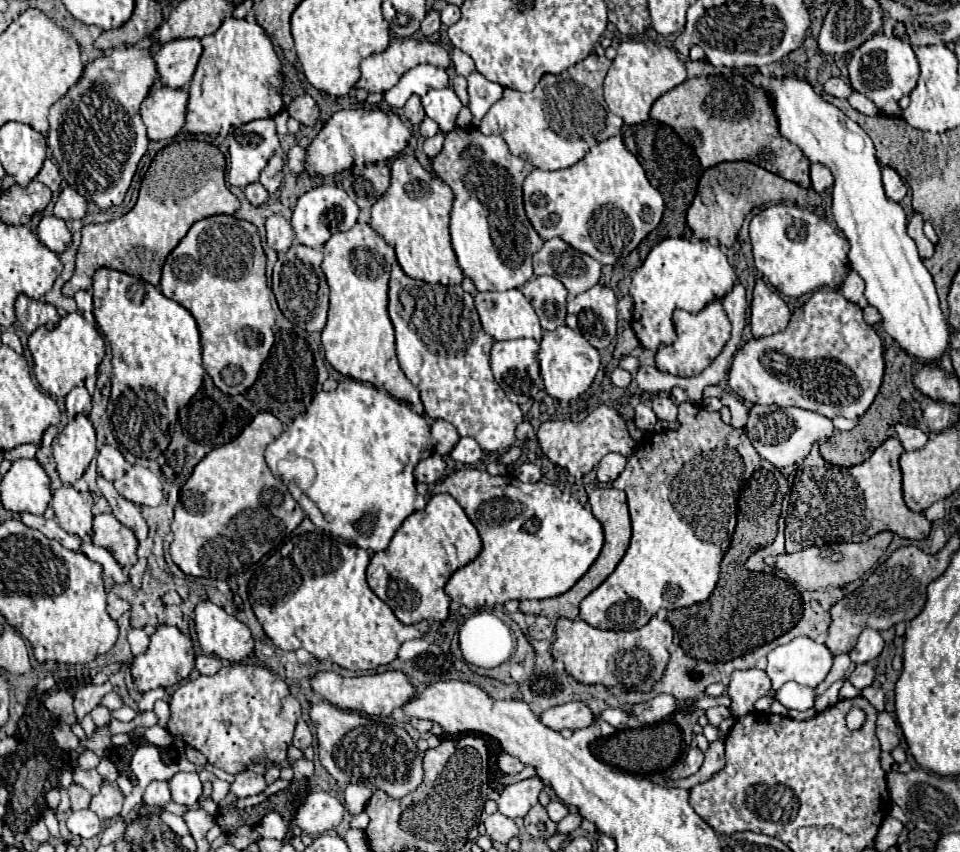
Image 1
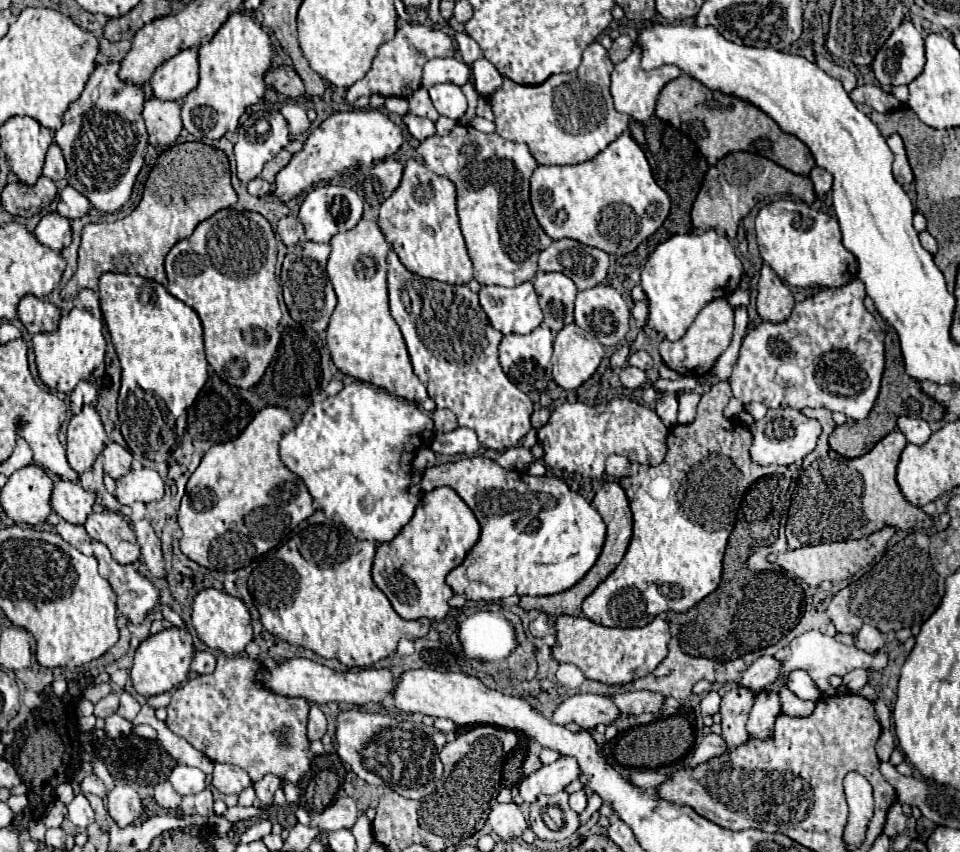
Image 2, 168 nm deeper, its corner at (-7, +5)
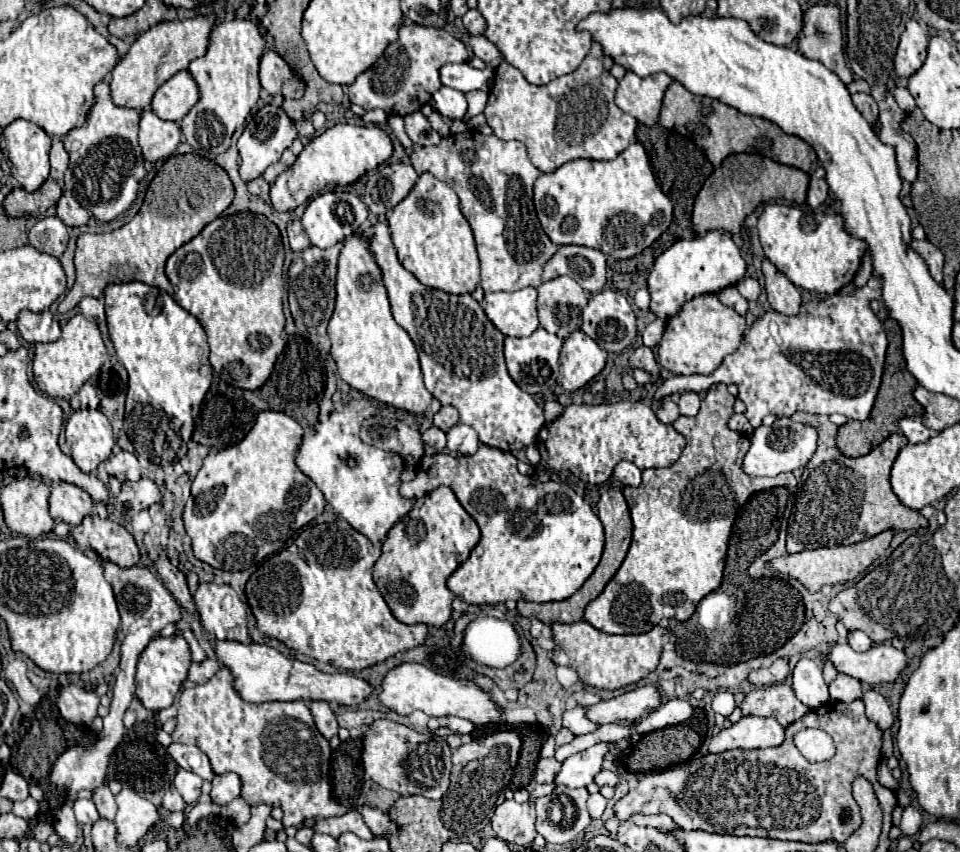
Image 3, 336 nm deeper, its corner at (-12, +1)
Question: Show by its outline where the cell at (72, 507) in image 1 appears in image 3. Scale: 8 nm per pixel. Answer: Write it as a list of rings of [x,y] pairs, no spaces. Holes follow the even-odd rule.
[[[67,482],[51,484],[49,512],[55,522],[67,522],[69,526],[77,526],[89,514],[91,506],[93,500],[85,490]]]

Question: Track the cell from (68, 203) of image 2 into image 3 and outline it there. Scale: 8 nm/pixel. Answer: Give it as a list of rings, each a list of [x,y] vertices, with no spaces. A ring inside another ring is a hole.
[[[67,192],[57,202],[57,218],[61,218],[65,226],[85,226],[89,216],[91,214]]]

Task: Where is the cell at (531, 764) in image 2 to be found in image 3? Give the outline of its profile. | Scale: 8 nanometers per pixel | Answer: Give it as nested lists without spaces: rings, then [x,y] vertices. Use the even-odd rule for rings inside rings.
[[[541,758],[537,762],[537,772],[535,772],[537,782],[539,784],[551,784],[555,780],[559,768],[561,768],[561,762],[557,762],[555,758]]]

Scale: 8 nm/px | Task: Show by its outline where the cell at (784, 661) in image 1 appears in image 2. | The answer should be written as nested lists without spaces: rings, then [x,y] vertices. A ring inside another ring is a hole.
[[[812,630],[812,632],[804,632],[802,636],[798,636],[798,638],[794,638],[794,640],[790,642],[790,654],[788,654],[788,656],[782,660],[782,664],[780,664],[780,668],[782,668],[782,672],[780,672],[782,682],[780,682],[780,686],[786,686],[788,674],[790,674],[792,670],[804,670],[804,672],[810,674],[810,678],[816,682],[816,686],[818,686],[822,692],[828,696],[832,696],[836,694],[837,689],[830,685],[830,676],[844,676],[844,674],[848,674],[848,672],[854,670],[854,668],[882,670],[882,668],[886,668],[886,664],[888,664],[888,658],[886,658],[884,652],[868,654],[868,652],[858,650],[856,646],[844,646],[844,644],[836,642],[834,638],[824,636],[822,632]]]

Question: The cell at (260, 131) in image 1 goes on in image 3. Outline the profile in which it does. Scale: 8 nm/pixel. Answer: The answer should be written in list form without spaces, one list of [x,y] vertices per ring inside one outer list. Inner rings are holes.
[[[267,104],[263,108],[259,108],[251,116],[251,122],[247,124],[245,132],[241,134],[241,138],[237,142],[237,150],[239,150],[239,156],[241,156],[241,168],[239,168],[241,178],[245,182],[259,178],[267,170],[269,164],[279,162],[283,150],[289,148],[295,138],[297,138],[297,128],[295,128],[293,120],[285,114],[283,108],[273,106],[273,104]]]

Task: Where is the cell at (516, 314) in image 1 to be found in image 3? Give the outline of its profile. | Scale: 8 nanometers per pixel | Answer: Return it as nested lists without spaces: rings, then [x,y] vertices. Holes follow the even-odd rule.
[[[537,290],[487,292],[481,302],[487,318],[505,336],[531,336],[537,326]]]

